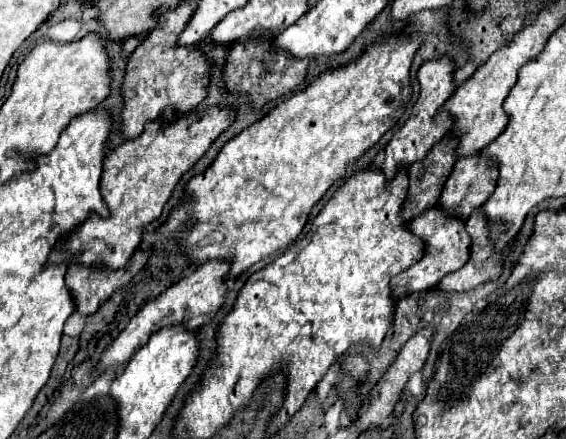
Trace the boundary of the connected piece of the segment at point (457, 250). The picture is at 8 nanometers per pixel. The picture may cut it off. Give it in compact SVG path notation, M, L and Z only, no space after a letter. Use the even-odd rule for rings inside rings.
M431 208L423 216L417 216L415 220L411 220L407 228L413 236L417 236L423 242L425 248L423 248L423 256L421 256L419 262L415 262L409 270L405 270L391 279L390 284L395 298L431 290L431 288L435 288L435 284L445 274L451 274L451 272L459 270L467 262L467 244L469 244L469 240L467 240L467 234L465 234L465 224L447 224L447 220L443 220L443 216L439 216L439 212L435 212L435 208ZM405 278L409 279L407 286L397 286Z

